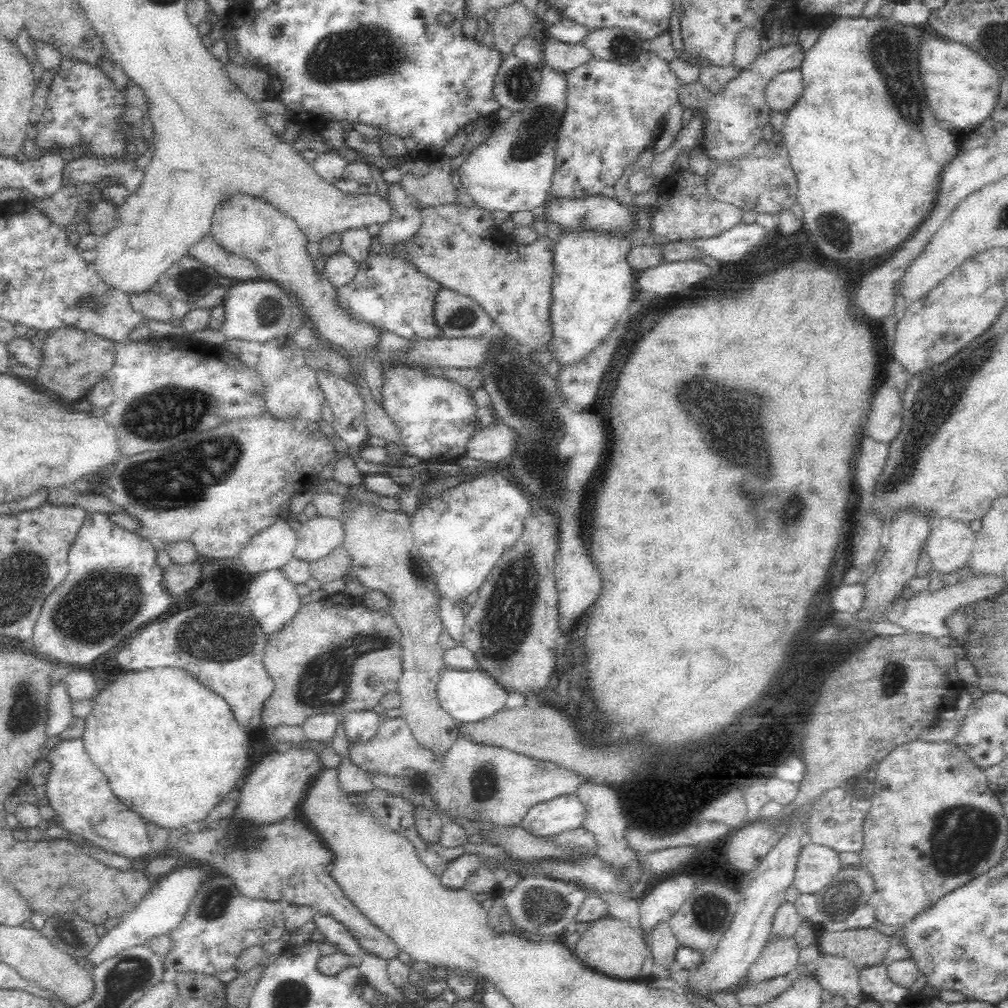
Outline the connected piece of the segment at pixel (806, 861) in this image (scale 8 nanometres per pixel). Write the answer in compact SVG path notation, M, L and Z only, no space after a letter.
M808 842L801 846L791 888L801 894L816 894L825 888L841 868L839 852L833 848Z

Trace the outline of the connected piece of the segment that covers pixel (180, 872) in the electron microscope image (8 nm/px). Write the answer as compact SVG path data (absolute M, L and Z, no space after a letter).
M184 867L174 869L168 875L155 879L151 892L134 909L122 918L118 926L111 928L96 944L96 948L88 954L86 961L89 961L91 967L101 963L105 958L115 955L123 948L144 944L147 938L157 934L167 934L167 932L178 924L178 921L186 912L188 899L196 892L200 882L209 877L206 869L203 867Z

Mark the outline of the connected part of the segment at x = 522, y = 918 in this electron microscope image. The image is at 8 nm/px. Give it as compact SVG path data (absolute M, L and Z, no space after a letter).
M532 875L520 876L512 890L498 890L496 894L510 917L512 931L527 936L530 940L546 943L553 940L556 934L563 934L566 926L573 925L574 915L587 896L574 883Z

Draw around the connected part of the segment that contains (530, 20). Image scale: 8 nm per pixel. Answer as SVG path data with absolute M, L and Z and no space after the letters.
M517 1L496 9L491 29L494 33L494 44L500 52L510 52L521 38L532 34L538 24L534 13Z

